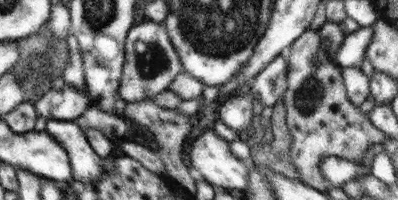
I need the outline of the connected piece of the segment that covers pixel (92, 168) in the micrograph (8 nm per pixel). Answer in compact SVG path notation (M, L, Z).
M46 121L45 132L58 140L68 152L73 172L71 181L74 184L100 181L106 168L111 168L115 164L112 156L100 158L92 150L86 136L74 121Z

